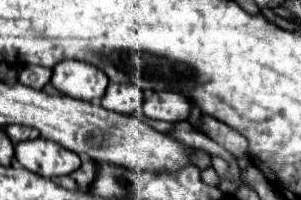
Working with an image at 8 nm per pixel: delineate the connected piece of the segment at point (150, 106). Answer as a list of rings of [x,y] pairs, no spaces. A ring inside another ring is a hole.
[[[159,91],[159,93],[151,93],[145,99],[143,105],[143,113],[149,119],[161,119],[161,121],[171,121],[171,123],[179,123],[189,119],[191,113],[191,103],[185,95],[181,93],[173,93],[173,91]]]

